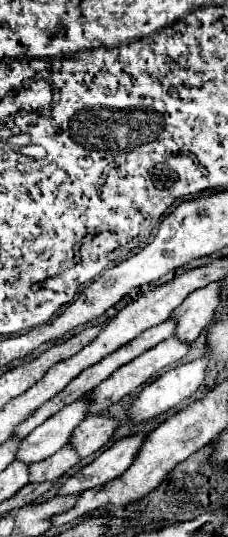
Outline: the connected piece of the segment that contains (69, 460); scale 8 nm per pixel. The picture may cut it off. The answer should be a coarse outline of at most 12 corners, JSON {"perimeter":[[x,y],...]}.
{"perimeter":[[67,444],[31,466],[31,482],[55,480],[79,462]]}

